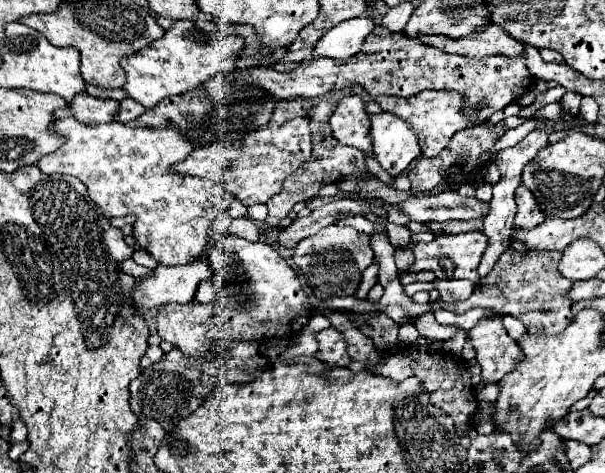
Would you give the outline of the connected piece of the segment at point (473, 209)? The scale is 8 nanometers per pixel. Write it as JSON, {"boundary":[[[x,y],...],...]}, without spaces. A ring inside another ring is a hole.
{"boundary":[[[444,191],[440,195],[414,195],[410,199],[406,199],[404,203],[400,205],[394,205],[394,207],[400,207],[412,221],[448,221],[448,219],[482,219],[488,215],[488,209],[490,205],[488,203],[482,203],[478,201],[476,197],[460,197],[456,191]]]}

